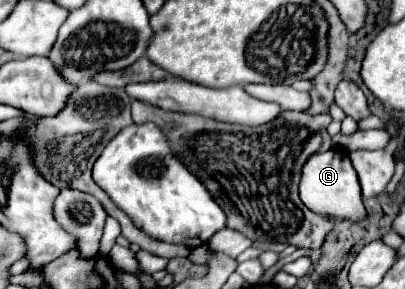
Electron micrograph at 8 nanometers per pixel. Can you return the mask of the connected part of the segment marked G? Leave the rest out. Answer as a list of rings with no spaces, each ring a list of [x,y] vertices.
[[[329,149],[327,153],[315,153],[313,157],[309,157],[309,161],[303,165],[299,193],[301,193],[301,201],[315,213],[333,215],[339,221],[343,219],[361,221],[365,217],[357,173],[351,165],[349,155],[345,155],[339,149]]]

